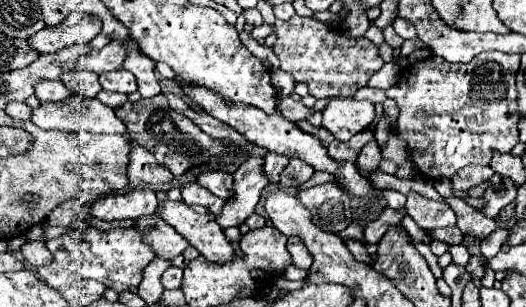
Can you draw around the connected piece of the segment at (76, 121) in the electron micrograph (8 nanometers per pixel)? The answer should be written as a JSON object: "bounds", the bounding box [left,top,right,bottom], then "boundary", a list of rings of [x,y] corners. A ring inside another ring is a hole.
{"bounds":[31,95,125,133],"boundary":[[[73,95],[65,103],[41,103],[33,109],[31,121],[41,129],[57,131],[87,131],[87,133],[125,133],[125,123],[113,113],[111,107],[99,99],[85,99]]]}

